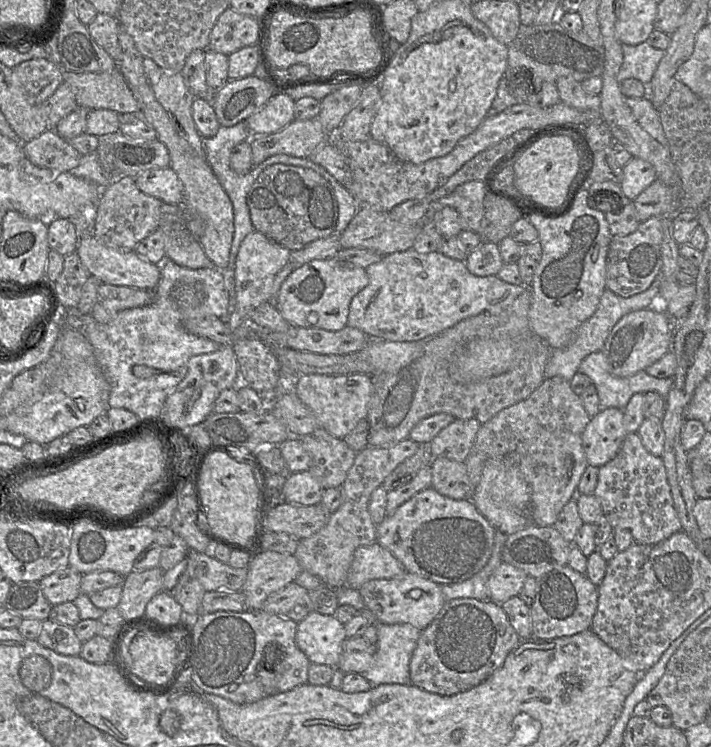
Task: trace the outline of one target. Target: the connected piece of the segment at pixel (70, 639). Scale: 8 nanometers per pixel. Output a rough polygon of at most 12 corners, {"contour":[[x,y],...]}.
{"contour":[[49,618],[36,641],[67,656],[77,656],[82,643],[72,627]]}

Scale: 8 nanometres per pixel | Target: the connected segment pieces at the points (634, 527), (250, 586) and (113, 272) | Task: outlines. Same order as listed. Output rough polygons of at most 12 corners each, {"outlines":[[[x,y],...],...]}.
{"outlines":[[[627,433],[593,494],[613,529],[682,530],[663,460]],[[257,552],[241,591],[246,610],[302,571],[294,555]],[[82,236],[75,252],[102,284],[154,291],[160,265]]]}

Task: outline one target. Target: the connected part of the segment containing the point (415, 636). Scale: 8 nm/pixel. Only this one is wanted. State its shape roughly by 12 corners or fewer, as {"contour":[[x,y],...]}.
{"contour":[[376,624],[372,685],[410,684],[410,661],[423,630]]}

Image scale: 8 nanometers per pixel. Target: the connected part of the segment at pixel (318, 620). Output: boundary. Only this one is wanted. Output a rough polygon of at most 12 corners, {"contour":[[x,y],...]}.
{"contour":[[312,611],[296,644],[311,663],[337,667],[346,639],[334,615]]}

